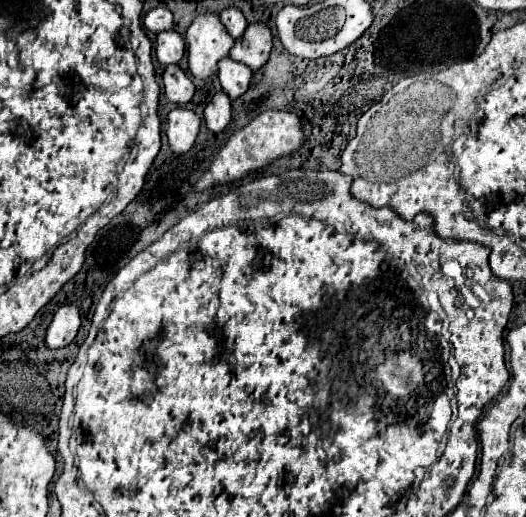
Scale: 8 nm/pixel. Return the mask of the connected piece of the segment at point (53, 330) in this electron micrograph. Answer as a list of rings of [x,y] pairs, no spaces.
[[[63,305],[55,315],[51,325],[47,327],[47,335],[45,335],[45,345],[49,349],[59,349],[69,345],[75,335],[77,329],[81,325],[81,317],[79,317],[79,309],[73,305]]]

